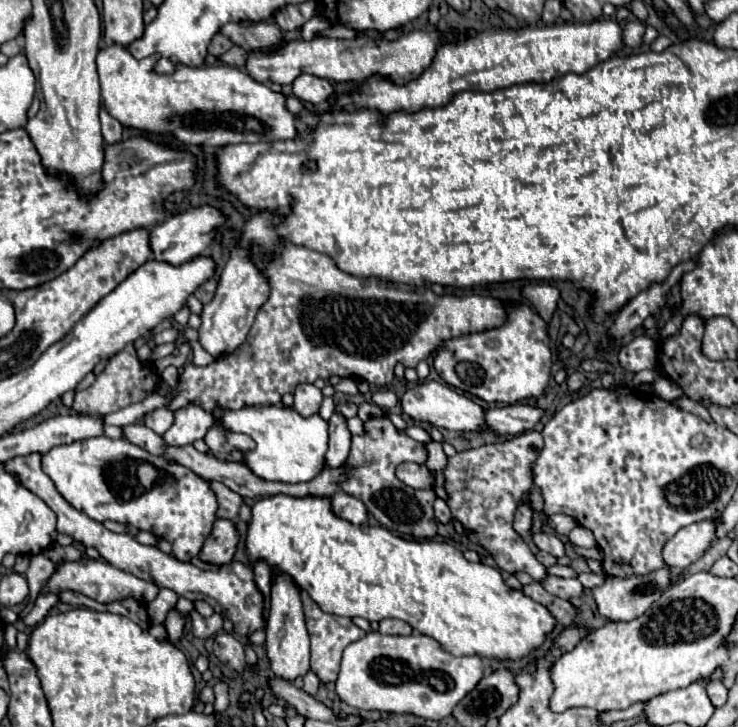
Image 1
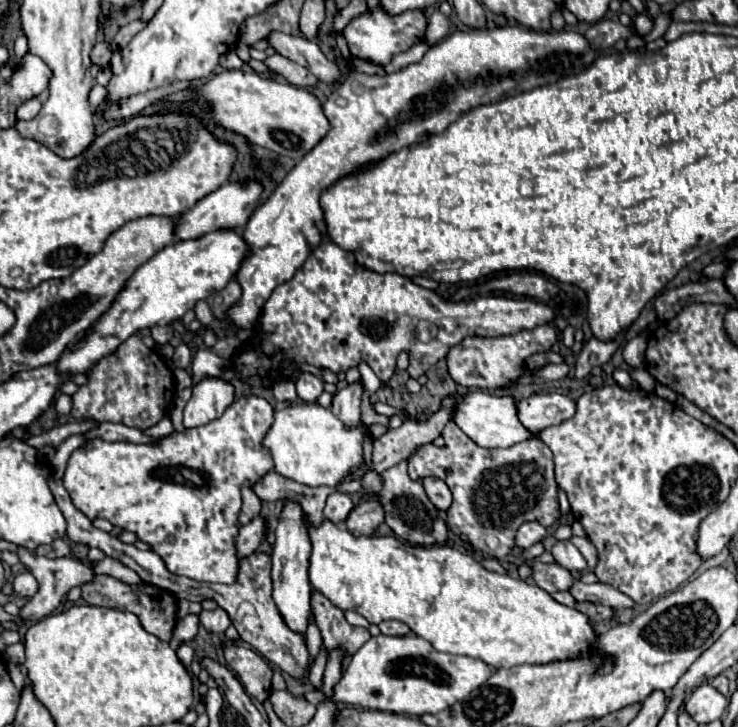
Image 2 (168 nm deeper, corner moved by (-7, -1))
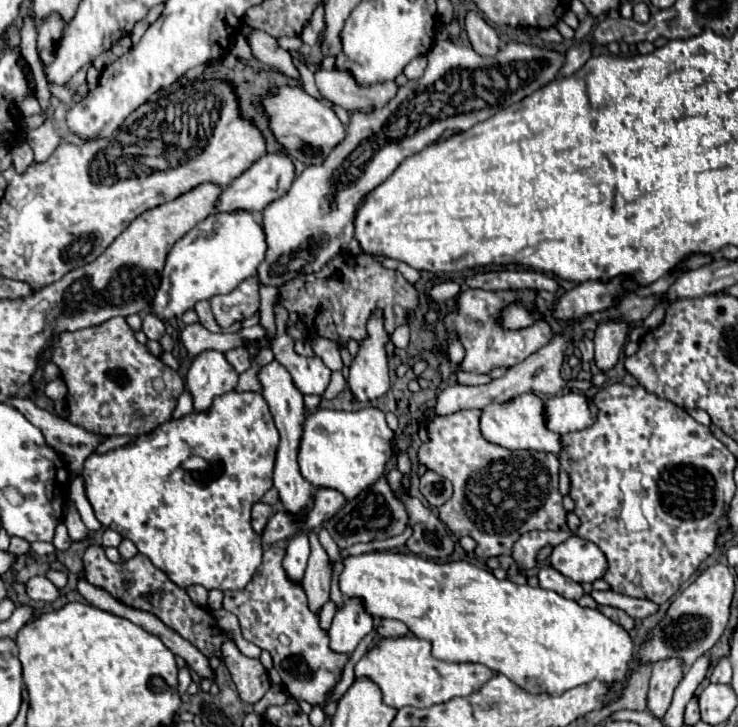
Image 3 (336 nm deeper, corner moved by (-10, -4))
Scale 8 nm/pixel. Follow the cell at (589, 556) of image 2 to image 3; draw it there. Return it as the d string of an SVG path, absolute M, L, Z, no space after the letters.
M562 529L556 531L528 531L528 533L520 535L520 539L514 543L512 557L514 557L516 563L522 565L522 569L532 569L536 565L538 549L548 545L548 541L552 545L558 545L572 535L574 535L572 532Z

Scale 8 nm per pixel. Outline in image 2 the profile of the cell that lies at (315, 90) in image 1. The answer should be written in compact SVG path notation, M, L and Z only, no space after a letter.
M273 54L265 60L265 66L277 74L281 74L289 84L299 86L299 88L307 88L313 86L317 82L317 78L303 66L291 62L289 58L283 58L281 54Z

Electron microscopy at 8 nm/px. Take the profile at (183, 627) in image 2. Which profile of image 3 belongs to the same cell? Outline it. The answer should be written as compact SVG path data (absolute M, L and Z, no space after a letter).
M230 391L222 397L214 399L214 405L208 413L188 413L178 421L166 421L154 433L146 433L136 437L134 443L128 443L120 449L112 449L106 453L92 453L84 461L82 479L86 487L86 497L94 509L96 519L106 527L118 531L122 537L136 543L138 551L146 555L154 567L162 569L178 587L188 589L190 585L202 585L206 589L244 589L246 583L256 573L258 565L262 563L262 543L258 533L250 529L250 507L254 501L258 501L270 487L272 487L272 471L274 471L274 459L276 459L276 447L278 447L278 431L274 427L274 419L270 415L270 409L260 393L238 393Z

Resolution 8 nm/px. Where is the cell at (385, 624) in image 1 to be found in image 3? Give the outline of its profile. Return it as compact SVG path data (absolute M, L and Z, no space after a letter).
M382 619L378 623L376 631L378 631L380 637L402 637L402 635L408 635L408 627L402 621L396 621L396 619Z

